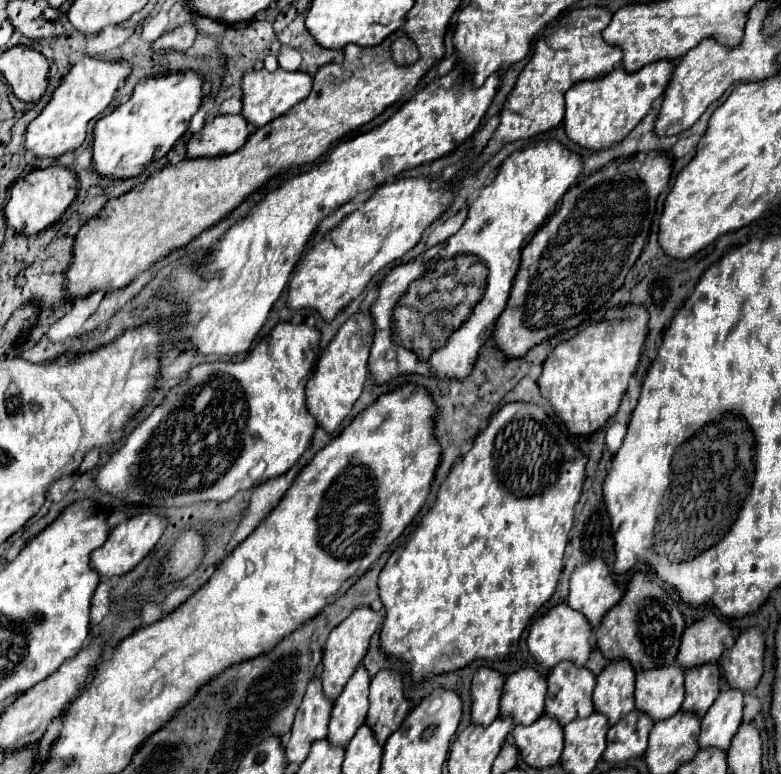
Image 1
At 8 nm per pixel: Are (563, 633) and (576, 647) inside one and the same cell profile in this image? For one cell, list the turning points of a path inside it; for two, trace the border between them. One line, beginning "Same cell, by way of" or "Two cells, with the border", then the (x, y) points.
Same cell, by way of (576, 638)

